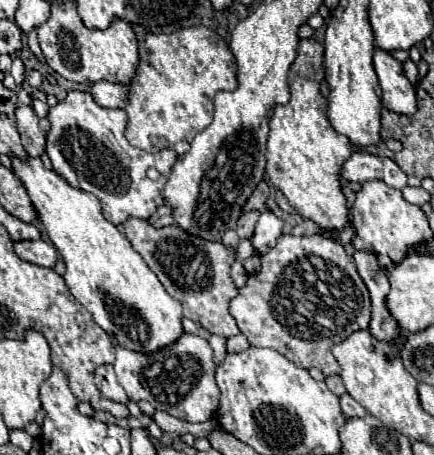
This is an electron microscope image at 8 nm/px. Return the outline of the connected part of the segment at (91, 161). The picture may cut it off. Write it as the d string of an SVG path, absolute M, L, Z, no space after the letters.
M70 91L50 109L48 119L52 129L48 131L46 155L50 157L54 171L72 187L96 195L102 203L104 217L110 223L120 225L128 217L150 219L164 203L162 189L180 155L172 149L146 153L132 147L124 135L128 123L124 109L104 109L96 105L90 93Z

